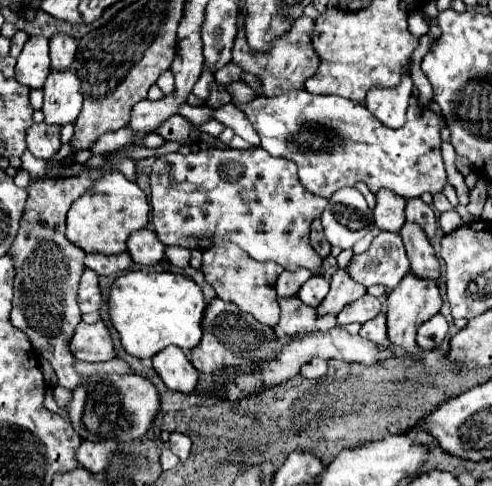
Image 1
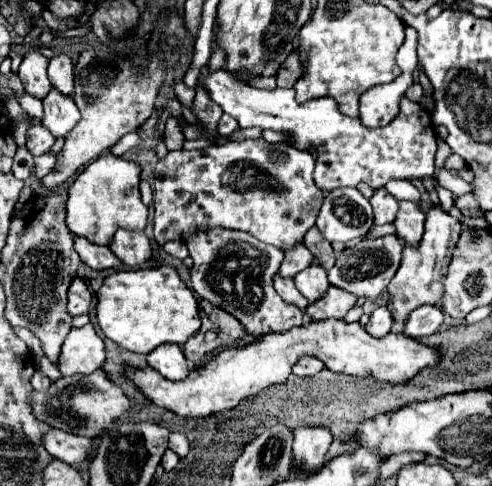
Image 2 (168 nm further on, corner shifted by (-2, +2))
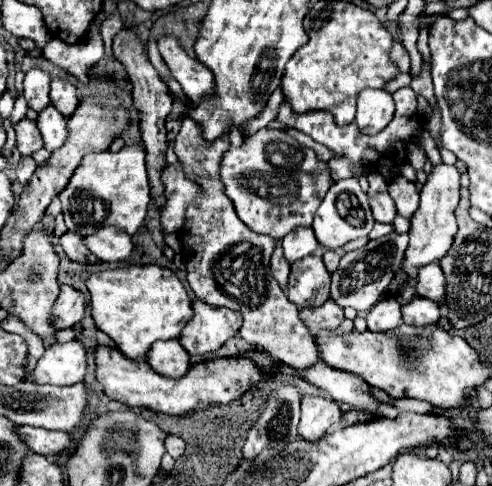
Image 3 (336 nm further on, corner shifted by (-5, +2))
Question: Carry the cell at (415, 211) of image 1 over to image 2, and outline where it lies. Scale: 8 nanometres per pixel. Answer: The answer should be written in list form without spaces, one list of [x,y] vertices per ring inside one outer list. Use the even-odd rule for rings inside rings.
[[[391,180],[389,184],[385,184],[385,188],[387,188],[387,192],[393,194],[397,200],[411,200],[411,202],[421,204],[419,190],[417,190],[409,180]]]

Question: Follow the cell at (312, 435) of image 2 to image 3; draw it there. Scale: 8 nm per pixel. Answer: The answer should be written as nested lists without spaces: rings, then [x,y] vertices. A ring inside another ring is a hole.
[[[302,398],[302,418],[298,424],[298,432],[304,440],[322,440],[322,436],[330,430],[332,424],[340,420],[340,408],[324,398]]]

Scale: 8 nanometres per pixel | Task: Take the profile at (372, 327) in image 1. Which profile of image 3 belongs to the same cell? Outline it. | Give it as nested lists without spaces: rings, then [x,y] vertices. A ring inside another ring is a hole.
[[[384,298],[368,312],[366,320],[368,320],[368,330],[372,330],[372,332],[388,332],[388,330],[402,324],[400,304],[396,300],[392,300],[392,298]]]

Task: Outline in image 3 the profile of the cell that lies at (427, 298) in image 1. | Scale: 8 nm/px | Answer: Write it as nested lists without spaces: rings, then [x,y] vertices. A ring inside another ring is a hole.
[[[446,164],[436,166],[432,170],[432,174],[428,176],[422,192],[420,192],[420,208],[412,216],[412,226],[408,232],[410,244],[408,244],[404,266],[402,266],[408,280],[398,288],[398,292],[394,296],[402,306],[408,304],[408,300],[412,300],[416,296],[416,272],[418,272],[418,268],[422,268],[424,264],[440,262],[448,254],[448,248],[452,248],[452,240],[458,232],[458,222],[454,216],[458,200],[460,200],[460,172],[458,172],[458,168],[446,166]]]

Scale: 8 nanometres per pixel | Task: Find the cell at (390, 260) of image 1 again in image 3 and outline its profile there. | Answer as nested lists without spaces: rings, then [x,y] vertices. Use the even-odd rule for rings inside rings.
[[[388,234],[376,240],[370,240],[364,248],[346,252],[340,260],[338,270],[332,274],[332,290],[330,298],[342,308],[352,306],[358,312],[368,312],[380,298],[384,296],[388,284],[396,276],[402,266],[404,252],[408,246],[408,234]]]

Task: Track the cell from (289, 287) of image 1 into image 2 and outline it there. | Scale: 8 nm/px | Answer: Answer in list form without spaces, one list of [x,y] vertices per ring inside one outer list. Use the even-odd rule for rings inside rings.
[[[303,242],[295,244],[295,248],[285,250],[285,260],[279,268],[279,272],[283,276],[295,276],[297,272],[301,272],[301,268],[307,268],[313,262],[313,254],[307,250],[307,246],[303,246]]]

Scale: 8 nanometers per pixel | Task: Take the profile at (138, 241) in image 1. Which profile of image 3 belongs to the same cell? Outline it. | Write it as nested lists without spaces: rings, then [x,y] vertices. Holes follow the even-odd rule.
[[[100,228],[96,234],[86,236],[84,242],[102,262],[122,262],[134,252],[132,238],[116,228]]]

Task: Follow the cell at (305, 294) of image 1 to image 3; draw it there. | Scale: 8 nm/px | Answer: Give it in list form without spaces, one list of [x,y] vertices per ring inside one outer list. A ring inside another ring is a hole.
[[[306,256],[292,264],[286,296],[298,306],[322,306],[330,300],[330,272],[320,256]]]

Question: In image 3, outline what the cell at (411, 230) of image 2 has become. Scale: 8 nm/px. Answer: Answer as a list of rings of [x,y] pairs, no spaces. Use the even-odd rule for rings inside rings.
[[[396,176],[394,182],[388,186],[388,192],[390,192],[390,196],[396,202],[398,214],[404,216],[404,218],[412,218],[414,212],[416,212],[416,208],[418,208],[418,200],[420,200],[416,184],[408,182],[402,176]]]

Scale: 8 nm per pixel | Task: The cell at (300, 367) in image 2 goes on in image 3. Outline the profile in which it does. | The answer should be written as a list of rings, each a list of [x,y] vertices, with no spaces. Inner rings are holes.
[[[182,120],[174,152],[182,162],[186,176],[198,182],[202,188],[202,196],[188,206],[182,228],[188,284],[200,300],[212,306],[226,306],[242,312],[244,324],[240,328],[240,336],[254,348],[272,352],[276,360],[294,370],[310,368],[316,364],[316,360],[320,360],[314,338],[300,320],[300,310],[290,304],[270,270],[270,256],[276,248],[276,242],[270,236],[252,232],[244,222],[240,222],[232,202],[222,190],[218,166],[222,154],[228,148],[230,136],[222,136],[220,140],[212,140],[212,144],[208,144],[208,140],[200,140],[200,128],[196,128],[194,120]]]

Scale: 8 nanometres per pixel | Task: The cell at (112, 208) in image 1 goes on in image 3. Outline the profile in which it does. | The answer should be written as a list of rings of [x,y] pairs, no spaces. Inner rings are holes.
[[[124,146],[120,152],[84,156],[68,186],[60,192],[62,212],[68,230],[90,236],[104,226],[114,226],[130,236],[138,232],[150,202],[150,182],[146,174],[146,152],[140,146]]]

